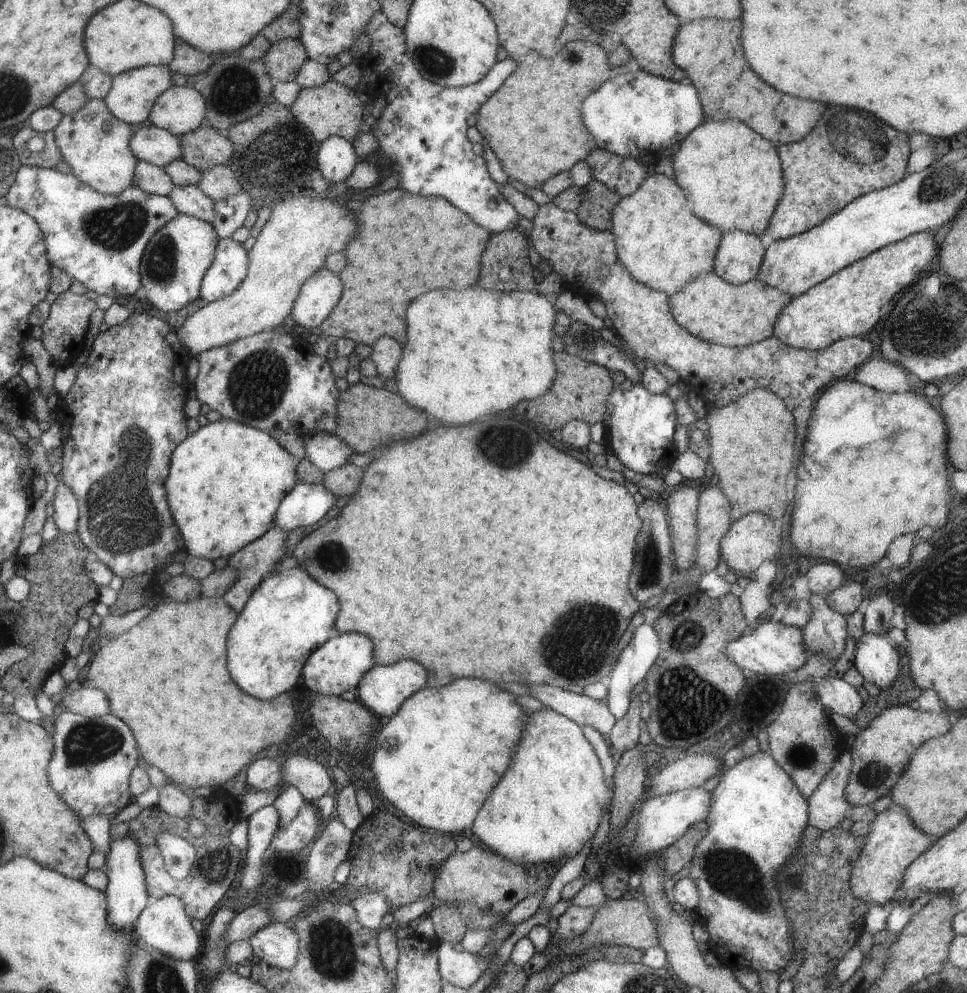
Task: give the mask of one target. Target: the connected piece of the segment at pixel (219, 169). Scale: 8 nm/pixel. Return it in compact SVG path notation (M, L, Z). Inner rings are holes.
M218 164L214 168L200 171L200 182L196 188L200 188L208 198L220 200L228 198L228 194L236 194L241 186L228 165Z

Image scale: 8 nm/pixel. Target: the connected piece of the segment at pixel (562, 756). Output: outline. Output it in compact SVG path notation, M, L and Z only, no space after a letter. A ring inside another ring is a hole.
M545 707L528 716L527 728L524 728L523 739L516 748L515 756L512 756L511 767L503 773L503 779L495 785L479 815L474 818L472 838L512 862L539 864L552 863L566 856L571 859L598 830L602 810L610 809L612 791L604 780L604 772L592 744L584 738L582 727Z

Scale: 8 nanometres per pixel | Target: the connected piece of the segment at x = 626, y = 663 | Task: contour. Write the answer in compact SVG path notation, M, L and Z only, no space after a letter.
M645 623L640 625L634 631L628 645L620 654L620 657L617 658L613 670L609 673L610 685L607 706L617 720L628 713L632 694L634 694L633 689L638 685L638 682L644 682L650 668L658 660L658 654L660 654L660 638L658 634L654 631L653 626L648 626Z

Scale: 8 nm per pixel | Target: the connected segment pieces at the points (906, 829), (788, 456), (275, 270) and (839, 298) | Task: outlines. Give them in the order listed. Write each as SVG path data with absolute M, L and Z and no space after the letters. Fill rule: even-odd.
M893 804L874 818L870 832L864 836L864 840L866 843L863 853L859 860L855 861L854 870L851 872L851 892L866 904L882 905L895 899L896 892L903 884L904 872L907 872L937 839L916 828L906 810Z
M754 388L746 392L732 404L716 406L709 410L706 417L709 425L709 458L714 470L713 481L731 500L731 517L739 520L750 512L764 512L770 518L780 518L786 512L788 502L788 472L792 470L794 456L794 416L787 405L774 392L766 388Z
M296 196L276 204L270 220L248 251L247 279L232 295L196 310L184 326L175 330L190 358L284 323L303 285L323 267L328 254L344 250L356 232L354 214L334 198Z
M915 233L880 251L842 268L827 280L816 284L804 295L794 296L780 312L775 323L775 338L796 349L816 351L840 338L856 337L872 331L880 320L880 308L888 304L938 255L932 234Z

